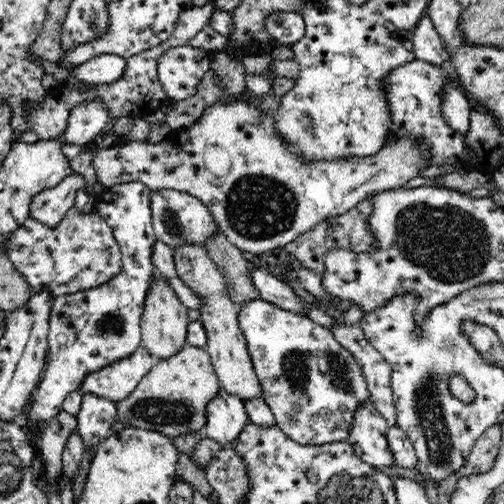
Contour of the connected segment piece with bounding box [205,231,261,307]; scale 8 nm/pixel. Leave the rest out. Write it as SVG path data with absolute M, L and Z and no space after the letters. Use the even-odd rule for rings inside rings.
M221 231L216 232L205 245L213 264L226 281L226 291L234 305L240 307L249 301L261 299L251 278L251 263L242 256L242 251L234 246Z

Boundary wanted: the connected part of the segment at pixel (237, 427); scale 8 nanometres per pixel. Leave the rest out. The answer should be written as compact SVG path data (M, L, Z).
M223 388L210 401L206 408L207 422L203 436L218 444L232 444L242 429L250 423L245 403Z

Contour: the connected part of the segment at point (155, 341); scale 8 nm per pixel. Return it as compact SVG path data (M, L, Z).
M156 274L141 317L141 346L156 360L175 356L187 345L187 331L190 324L188 310L178 299L178 295L170 287L170 284L166 283L166 279L162 279Z

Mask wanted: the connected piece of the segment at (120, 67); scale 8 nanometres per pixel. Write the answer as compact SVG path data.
M101 54L88 59L88 62L74 66L71 73L82 83L101 85L121 79L124 70L126 58L117 54Z

